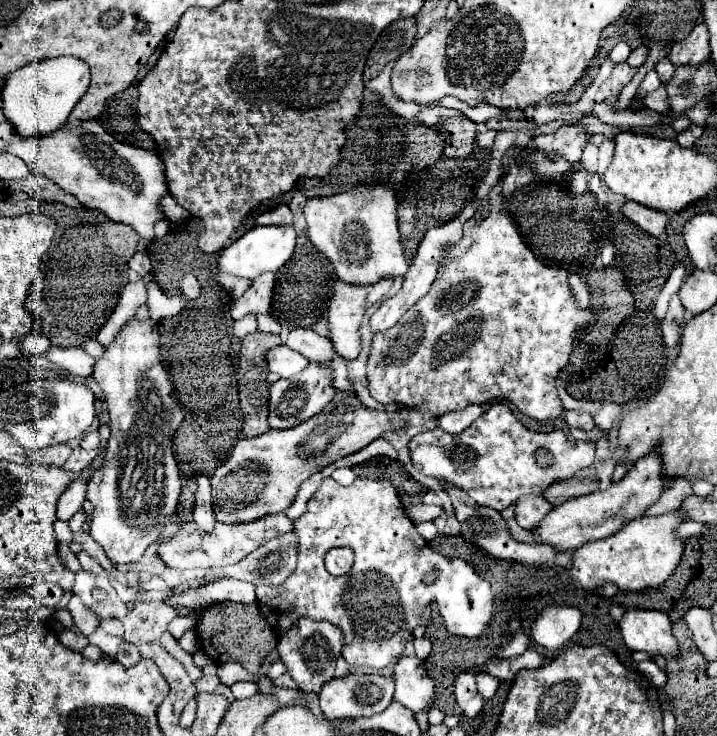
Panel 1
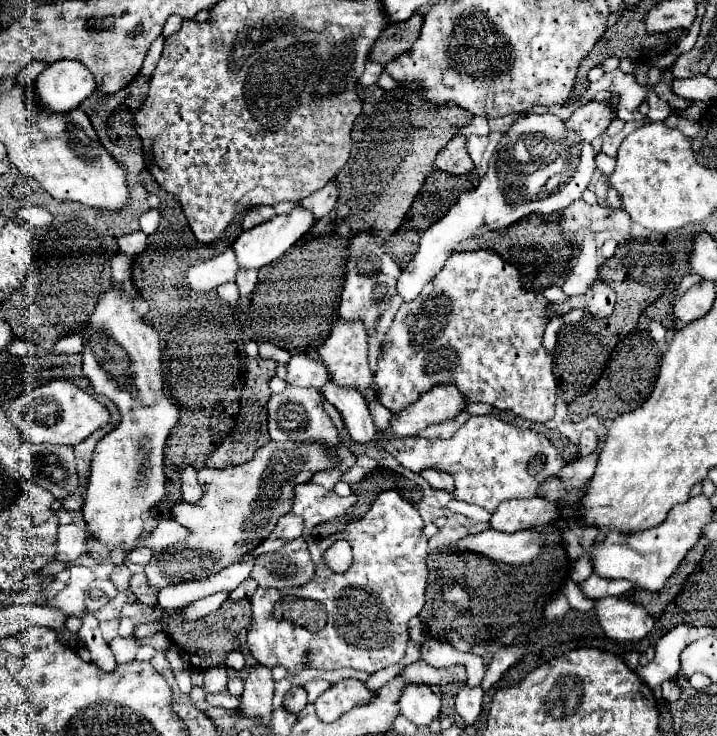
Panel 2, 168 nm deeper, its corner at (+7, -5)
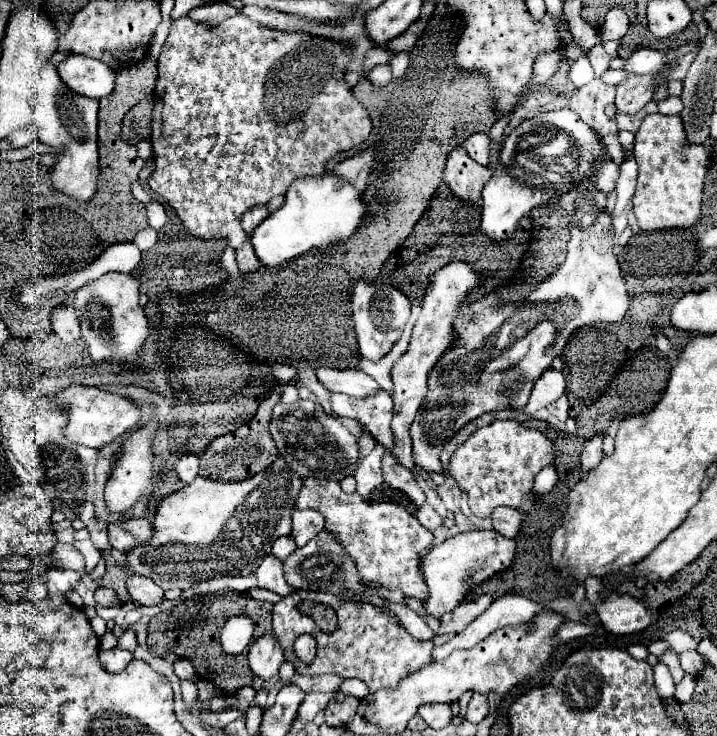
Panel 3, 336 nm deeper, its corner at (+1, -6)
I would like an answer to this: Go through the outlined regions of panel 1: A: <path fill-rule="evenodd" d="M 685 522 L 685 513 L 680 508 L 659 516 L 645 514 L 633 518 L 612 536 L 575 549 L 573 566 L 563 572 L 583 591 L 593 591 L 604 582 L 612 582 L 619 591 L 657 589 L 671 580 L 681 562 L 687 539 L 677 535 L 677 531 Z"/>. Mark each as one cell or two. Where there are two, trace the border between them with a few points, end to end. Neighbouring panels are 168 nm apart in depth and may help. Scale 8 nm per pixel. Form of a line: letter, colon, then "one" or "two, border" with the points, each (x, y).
A: one

